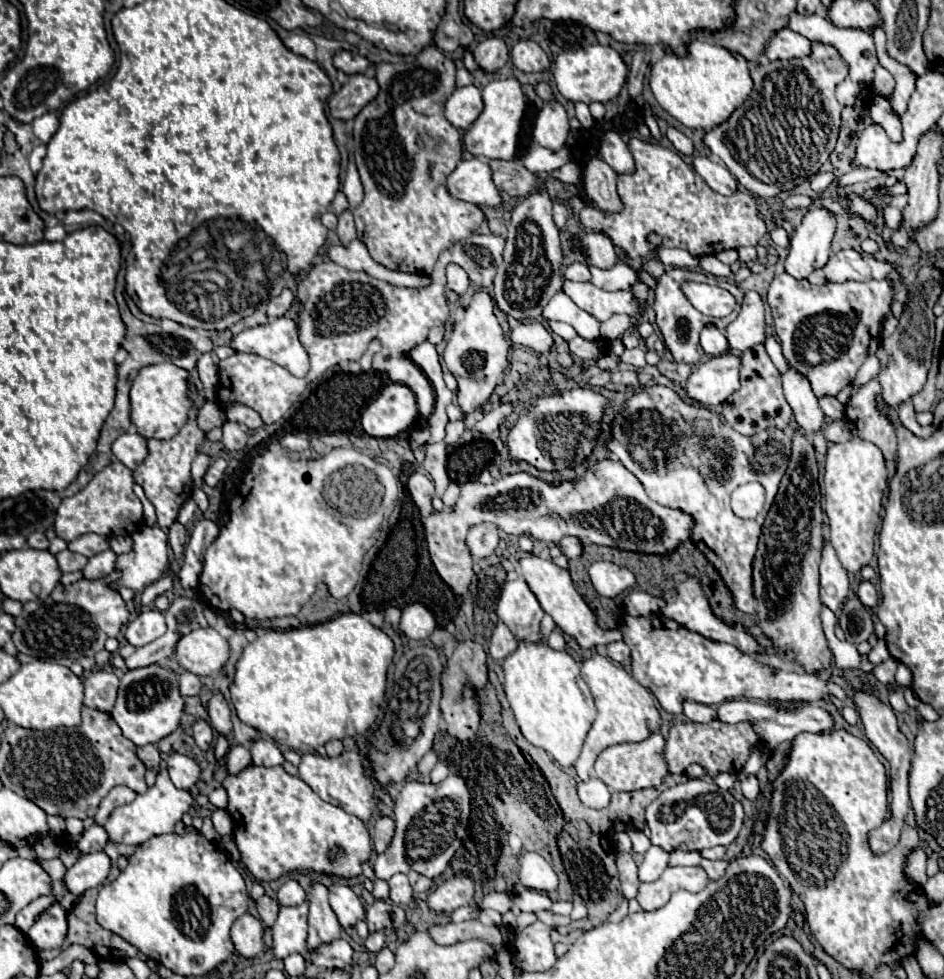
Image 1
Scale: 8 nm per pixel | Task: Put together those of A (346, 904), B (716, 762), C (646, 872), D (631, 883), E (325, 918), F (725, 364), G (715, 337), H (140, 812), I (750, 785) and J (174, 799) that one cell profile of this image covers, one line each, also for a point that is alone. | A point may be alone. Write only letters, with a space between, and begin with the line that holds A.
A
B
C
D
E
F
G
H J
I

